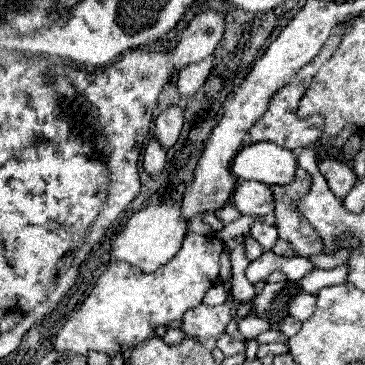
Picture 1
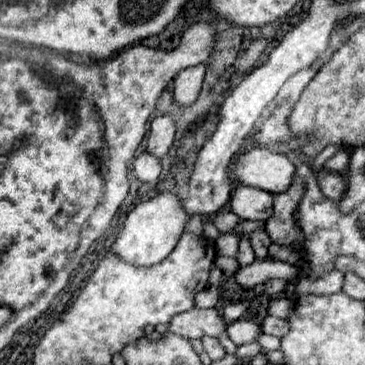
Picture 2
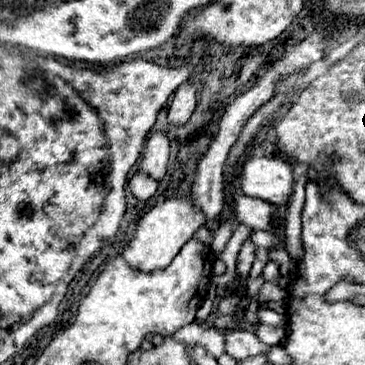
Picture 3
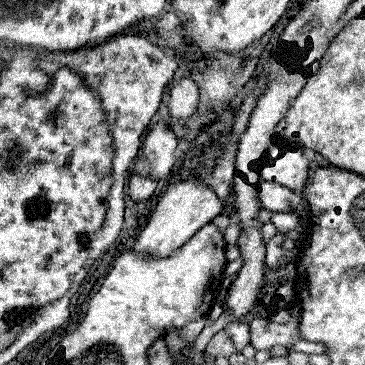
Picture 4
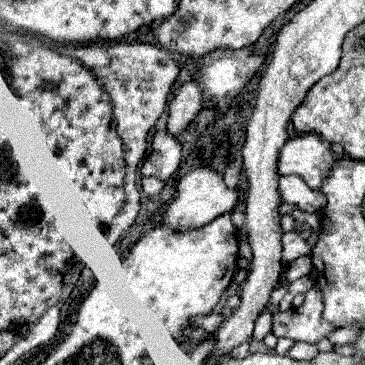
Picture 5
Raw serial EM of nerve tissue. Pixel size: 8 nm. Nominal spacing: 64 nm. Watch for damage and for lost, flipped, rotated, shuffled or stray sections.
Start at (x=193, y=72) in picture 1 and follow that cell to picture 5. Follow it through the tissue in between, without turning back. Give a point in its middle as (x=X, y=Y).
(x=186, y=106)

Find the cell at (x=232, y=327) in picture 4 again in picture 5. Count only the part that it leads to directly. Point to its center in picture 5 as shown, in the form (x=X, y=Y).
(x=262, y=324)

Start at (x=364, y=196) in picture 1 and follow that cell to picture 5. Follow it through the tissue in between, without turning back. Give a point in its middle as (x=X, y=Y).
(x=361, y=105)

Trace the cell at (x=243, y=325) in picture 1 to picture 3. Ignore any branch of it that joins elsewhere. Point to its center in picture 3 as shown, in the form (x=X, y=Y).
(x=240, y=344)

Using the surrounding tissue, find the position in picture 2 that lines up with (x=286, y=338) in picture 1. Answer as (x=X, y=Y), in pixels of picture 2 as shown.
(x=272, y=345)

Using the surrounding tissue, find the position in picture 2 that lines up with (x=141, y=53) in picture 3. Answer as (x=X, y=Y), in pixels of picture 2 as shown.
(x=139, y=36)

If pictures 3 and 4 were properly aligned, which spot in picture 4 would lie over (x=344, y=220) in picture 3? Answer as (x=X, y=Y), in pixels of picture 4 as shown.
(x=351, y=198)

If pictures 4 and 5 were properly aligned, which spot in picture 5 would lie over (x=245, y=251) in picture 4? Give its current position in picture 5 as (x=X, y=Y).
(x=258, y=245)

